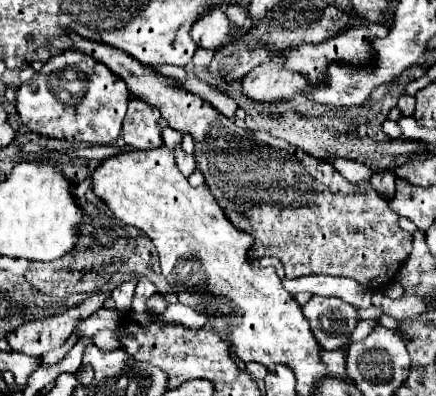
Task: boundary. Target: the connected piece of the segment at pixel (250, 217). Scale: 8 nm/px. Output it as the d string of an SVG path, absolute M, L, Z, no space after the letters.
M70 34L70 38L74 38L74 46L80 52L90 54L100 62L106 62L106 66L110 66L110 70L114 70L114 74L118 74L126 82L128 90L136 98L142 98L144 102L156 106L170 128L192 134L196 144L196 164L202 170L218 206L224 210L226 218L234 226L252 234L256 240L250 250L250 258L280 258L286 270L286 278L300 278L308 274L348 276L370 288L380 288L394 280L412 250L412 234L404 232L398 226L398 216L390 210L388 202L372 190L370 184L352 184L328 160L310 156L294 148L286 140L274 138L266 132L252 132L236 126L230 118L222 116L210 102L184 90L172 78L156 74L150 66L134 62L134 58L122 54L122 50L110 50L110 46L98 46L98 42L86 42L86 38L78 38L78 34Z

